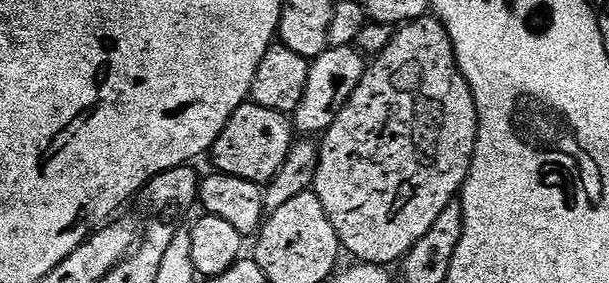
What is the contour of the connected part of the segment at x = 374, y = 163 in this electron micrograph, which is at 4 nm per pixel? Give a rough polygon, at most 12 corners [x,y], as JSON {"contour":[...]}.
{"contour":[[404,23],[325,131],[344,253],[400,263],[460,195],[475,96]]}

